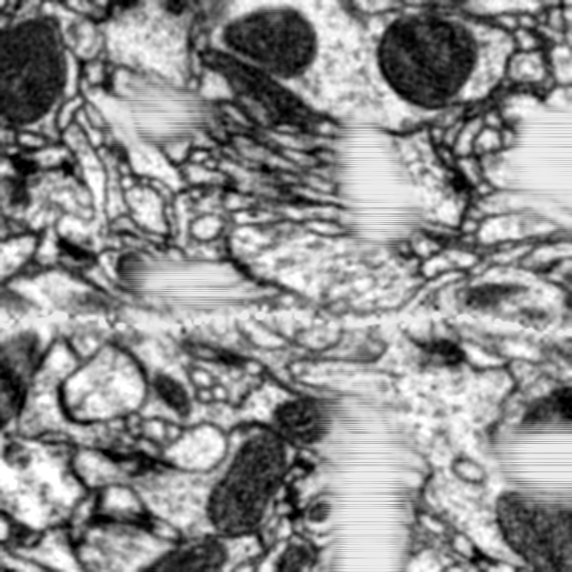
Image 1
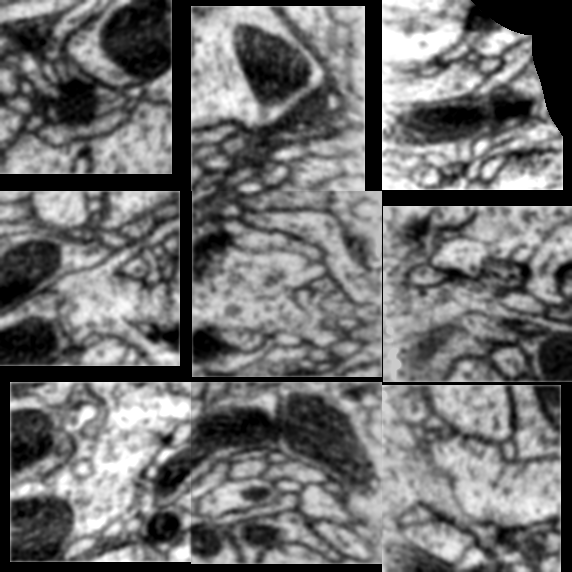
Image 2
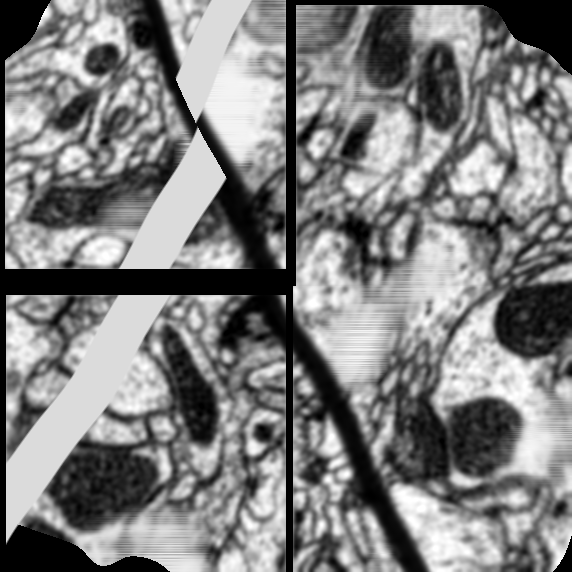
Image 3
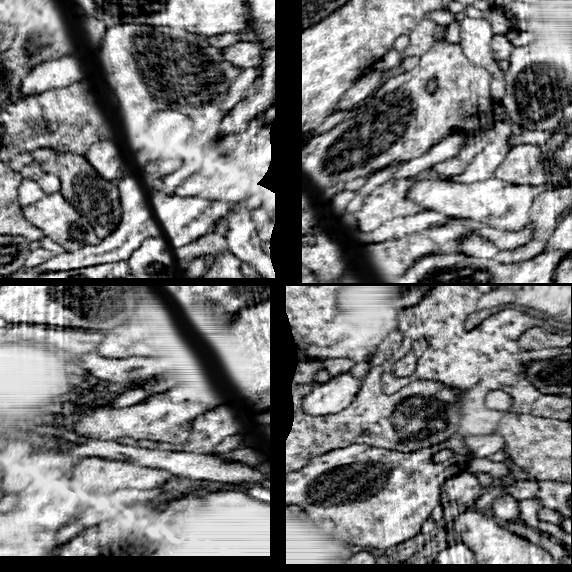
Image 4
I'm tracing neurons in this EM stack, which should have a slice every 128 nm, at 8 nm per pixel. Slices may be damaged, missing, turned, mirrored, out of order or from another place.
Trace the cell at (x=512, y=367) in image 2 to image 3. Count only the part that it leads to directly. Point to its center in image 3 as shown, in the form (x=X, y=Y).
(x=162, y=427)

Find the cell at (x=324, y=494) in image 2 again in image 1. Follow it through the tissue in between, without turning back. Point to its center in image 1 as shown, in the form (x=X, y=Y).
(x=284, y=530)

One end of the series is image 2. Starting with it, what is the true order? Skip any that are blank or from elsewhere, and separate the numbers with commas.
2, 3, 1, 4

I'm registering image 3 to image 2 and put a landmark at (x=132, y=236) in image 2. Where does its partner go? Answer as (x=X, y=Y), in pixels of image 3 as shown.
(x=406, y=215)

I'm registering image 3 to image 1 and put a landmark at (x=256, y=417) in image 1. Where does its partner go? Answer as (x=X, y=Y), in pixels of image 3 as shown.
(x=210, y=235)

